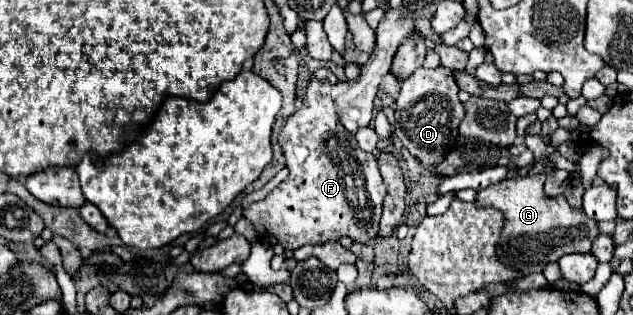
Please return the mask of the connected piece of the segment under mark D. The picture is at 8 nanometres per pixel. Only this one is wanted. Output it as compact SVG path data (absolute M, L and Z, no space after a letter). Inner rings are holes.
M444 66L436 70L418 68L408 80L402 82L400 96L396 100L396 124L394 134L400 138L402 146L410 150L428 170L444 158L444 152L458 136L458 124L464 116L464 106L458 100L458 84L454 74Z

